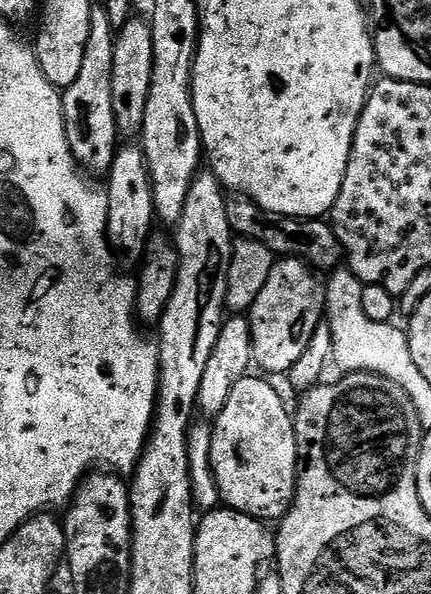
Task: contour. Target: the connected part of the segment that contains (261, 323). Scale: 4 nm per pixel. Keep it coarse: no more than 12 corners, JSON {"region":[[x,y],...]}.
{"region":[[277,260],[252,304],[252,360],[288,374],[324,317],[325,286]]}

